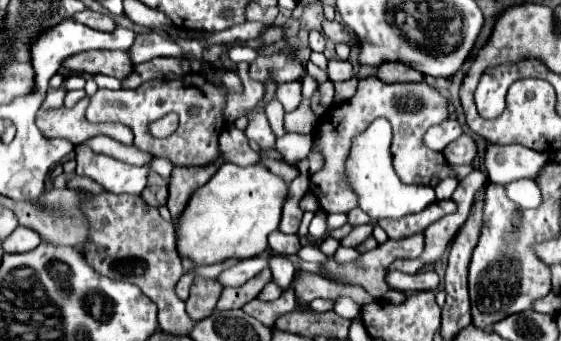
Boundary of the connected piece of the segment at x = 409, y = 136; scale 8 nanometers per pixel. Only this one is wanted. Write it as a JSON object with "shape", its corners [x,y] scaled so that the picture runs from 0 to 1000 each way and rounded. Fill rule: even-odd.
{"shape":[[[645,226],[638,238],[638,267],[627,290],[588,314],[574,349],[563,361],[563,402],[556,437],[570,443],[578,460],[578,490],[553,513],[553,560],[567,578],[570,607],[586,628],[622,625],[638,607],[638,578],[626,554],[615,516],[615,478],[620,466],[620,431],[631,396],[656,378],[656,367],[684,343],[699,367],[699,478],[709,519],[720,537],[738,543],[766,543],[770,525],[795,525],[813,519],[809,496],[802,496],[799,472],[788,449],[766,443],[752,419],[752,396],[766,367],[777,367],[799,343],[799,290],[788,284],[774,255],[763,243],[677,243],[670,226]],[[617,425],[617,431],[613,431]]]}

